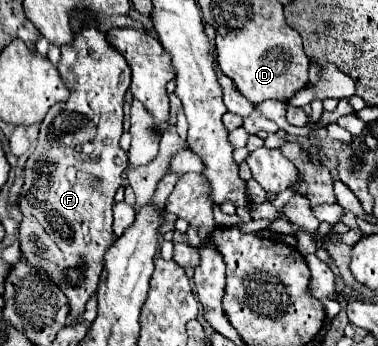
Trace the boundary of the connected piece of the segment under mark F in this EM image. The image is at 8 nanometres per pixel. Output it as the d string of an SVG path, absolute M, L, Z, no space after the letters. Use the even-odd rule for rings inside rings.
M91 22L75 36L73 46L61 48L59 74L71 96L67 102L49 108L45 120L41 122L35 152L25 162L25 182L19 198L23 220L19 232L23 258L31 266L39 266L47 274L47 278L61 288L61 292L69 300L71 324L75 326L81 322L87 300L99 286L105 254L113 244L111 208L115 204L115 192L121 186L121 174L129 166L127 152L119 146L119 138L123 132L123 100L131 84L131 70L125 58L109 46L105 36ZM87 124L93 124L93 130L77 134L77 130L81 126L85 128Z

